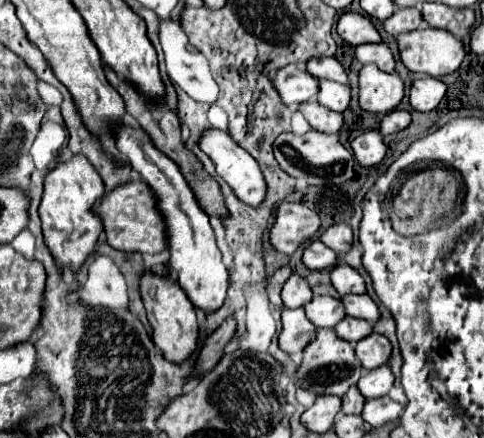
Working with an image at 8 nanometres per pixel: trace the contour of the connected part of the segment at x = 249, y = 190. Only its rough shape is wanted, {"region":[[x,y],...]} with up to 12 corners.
{"region":[[205,129],[199,149],[243,203],[267,185],[257,161],[227,131]]}

